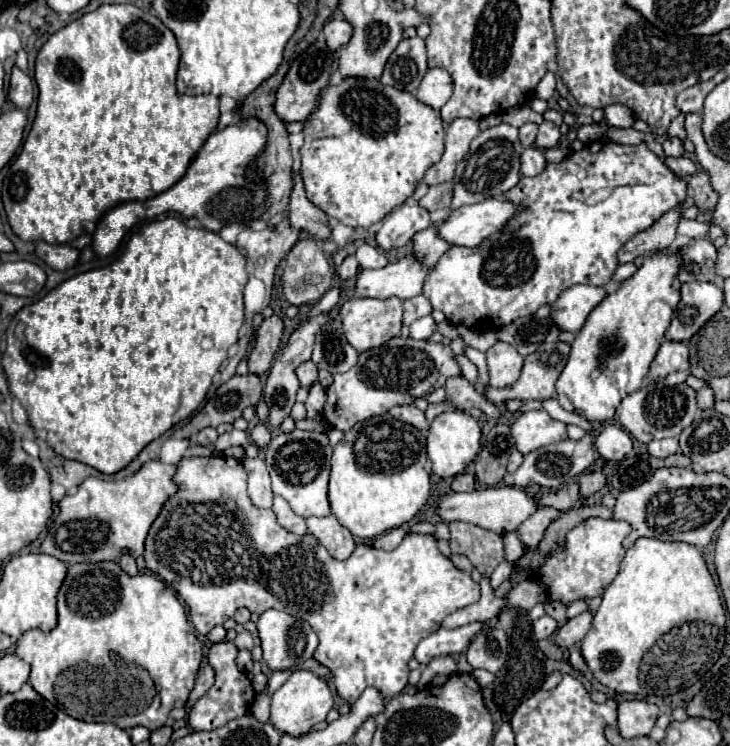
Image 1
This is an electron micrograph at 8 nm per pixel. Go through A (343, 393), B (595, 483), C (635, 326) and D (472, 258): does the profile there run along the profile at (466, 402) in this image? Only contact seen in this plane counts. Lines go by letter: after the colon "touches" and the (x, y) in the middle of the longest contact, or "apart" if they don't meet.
A: touches (451, 377)
B: apart
C: apart
D: apart

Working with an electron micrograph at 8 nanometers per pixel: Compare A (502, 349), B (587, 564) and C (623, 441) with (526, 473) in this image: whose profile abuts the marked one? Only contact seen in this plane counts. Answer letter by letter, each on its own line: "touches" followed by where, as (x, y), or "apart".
A: apart
B: apart
C: touches (594, 447)

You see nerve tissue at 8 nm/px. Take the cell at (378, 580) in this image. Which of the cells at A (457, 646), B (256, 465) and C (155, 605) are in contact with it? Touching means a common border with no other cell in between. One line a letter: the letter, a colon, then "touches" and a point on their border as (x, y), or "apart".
A: touches (423, 639)
B: touches (247, 489)
C: touches (179, 598)

